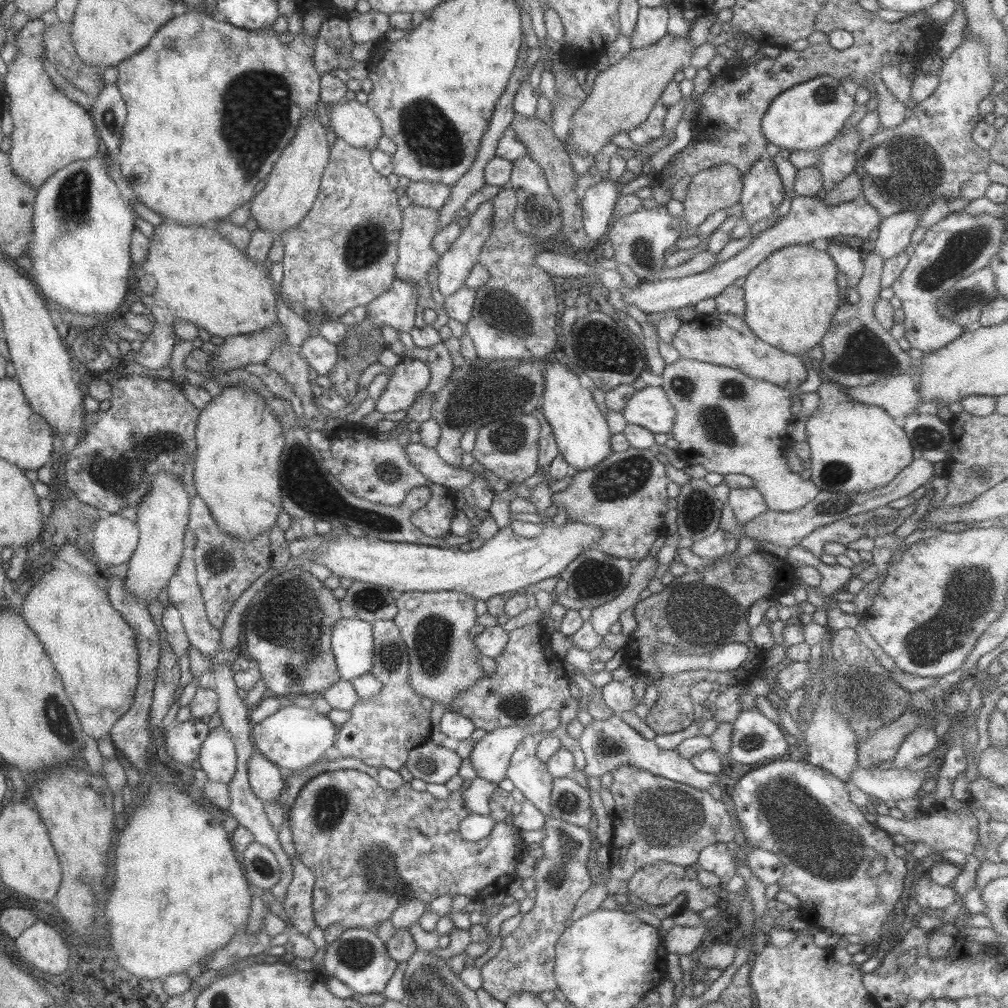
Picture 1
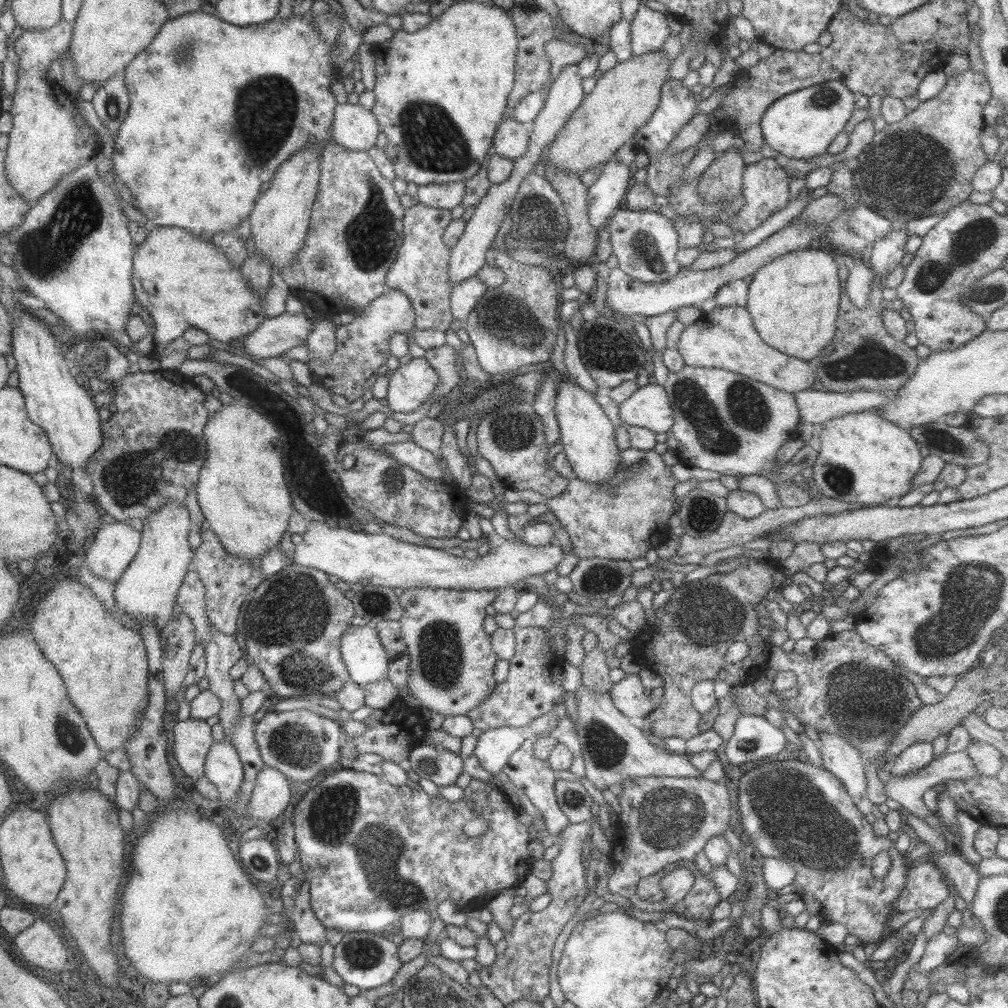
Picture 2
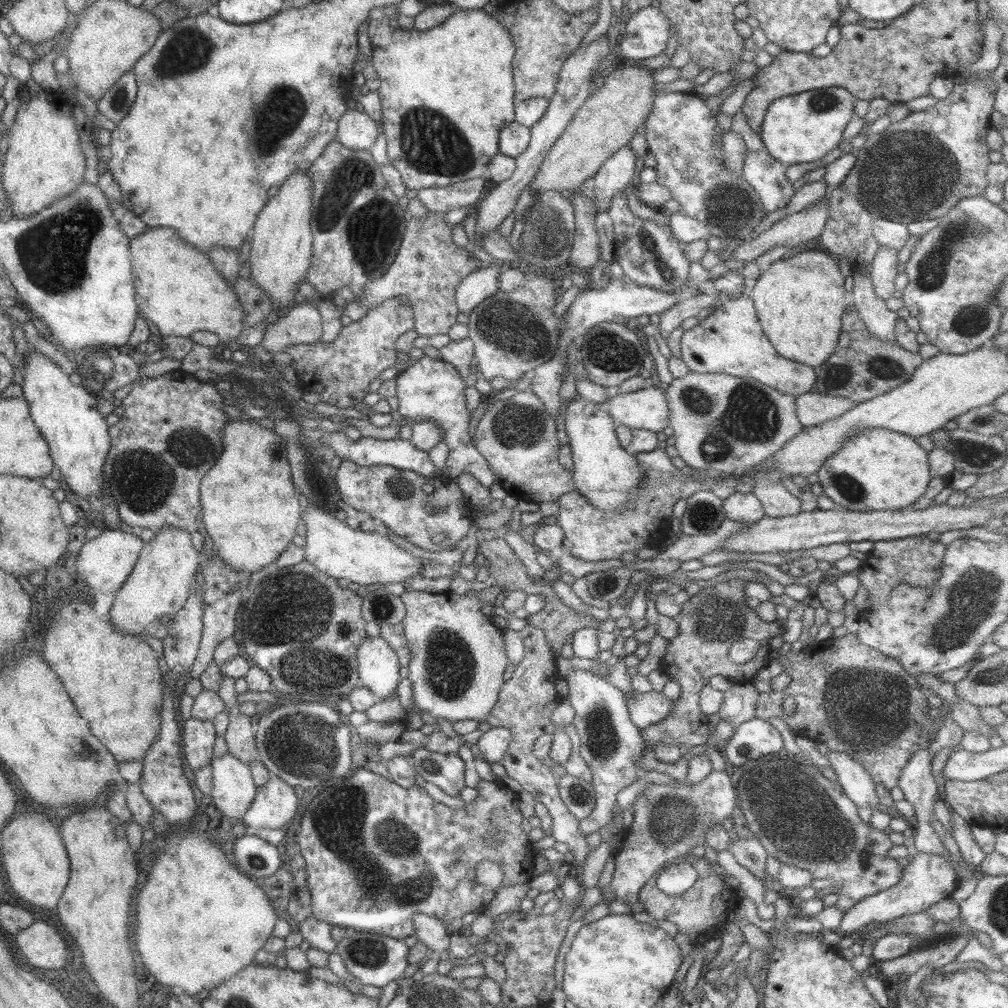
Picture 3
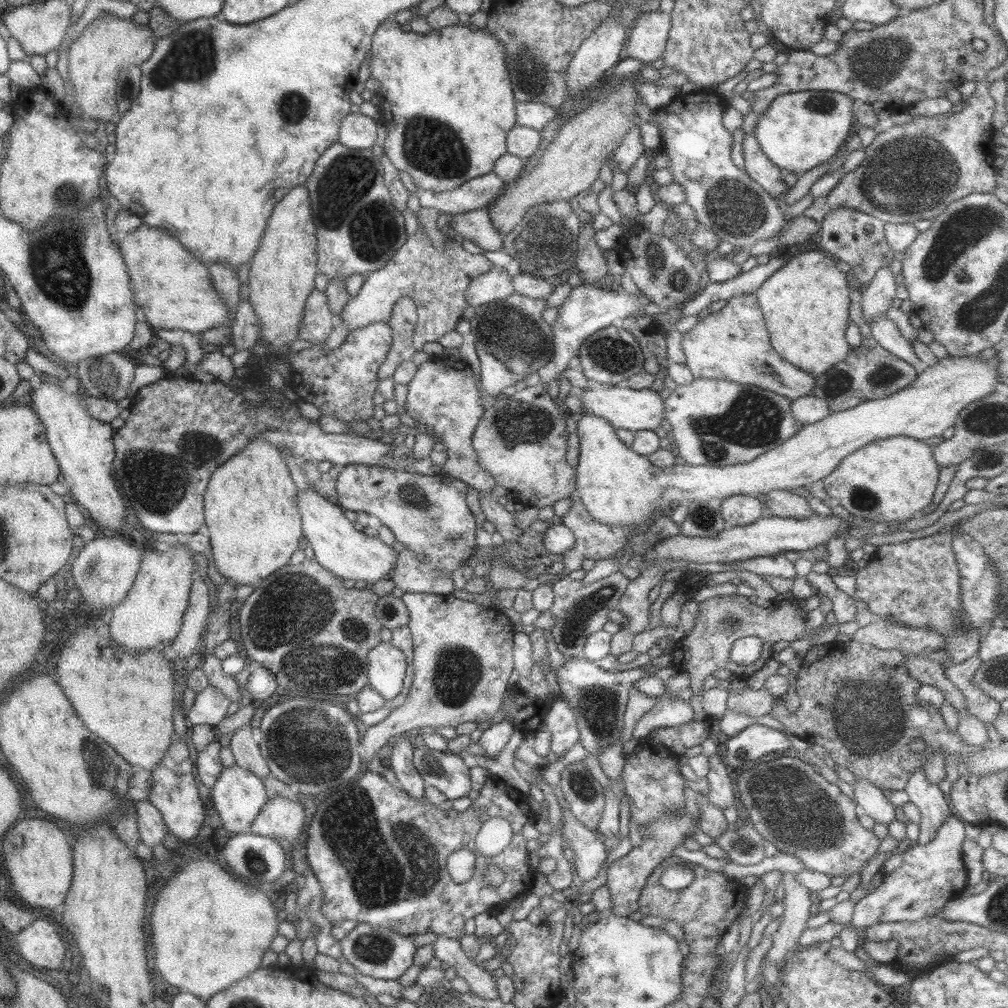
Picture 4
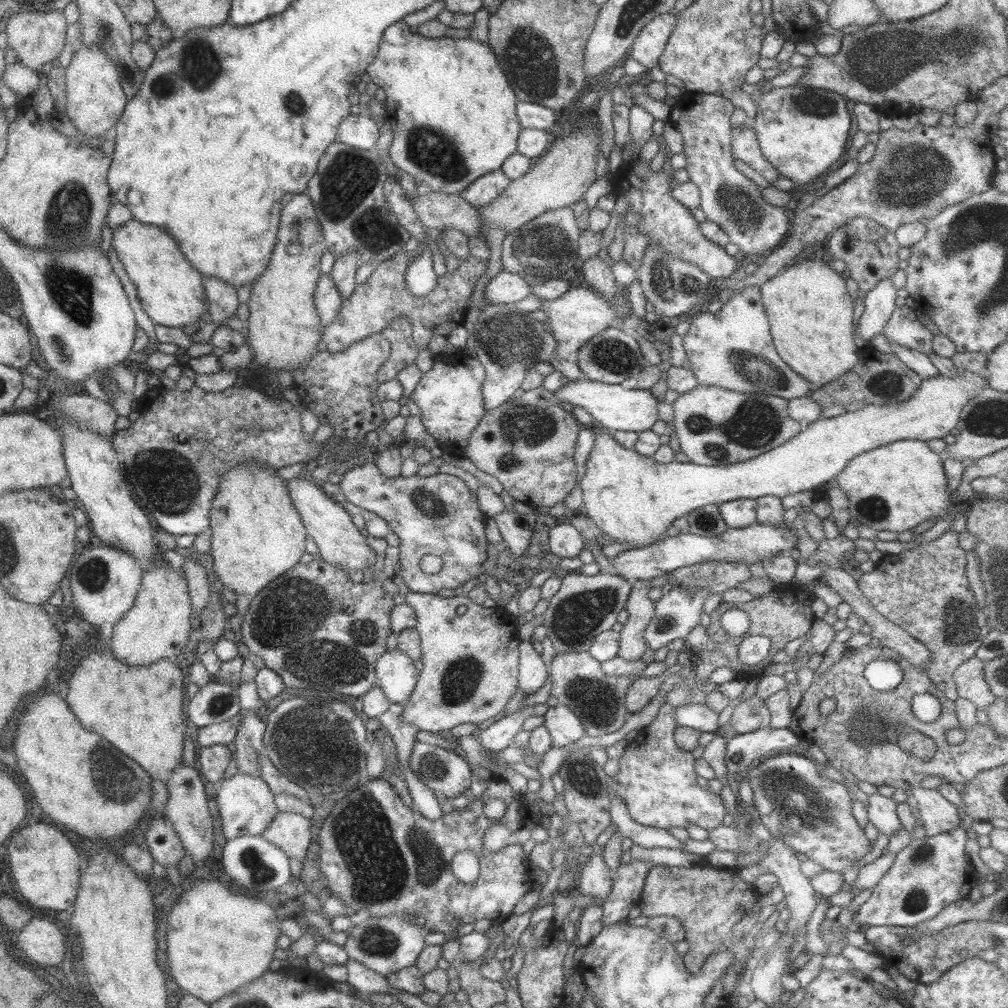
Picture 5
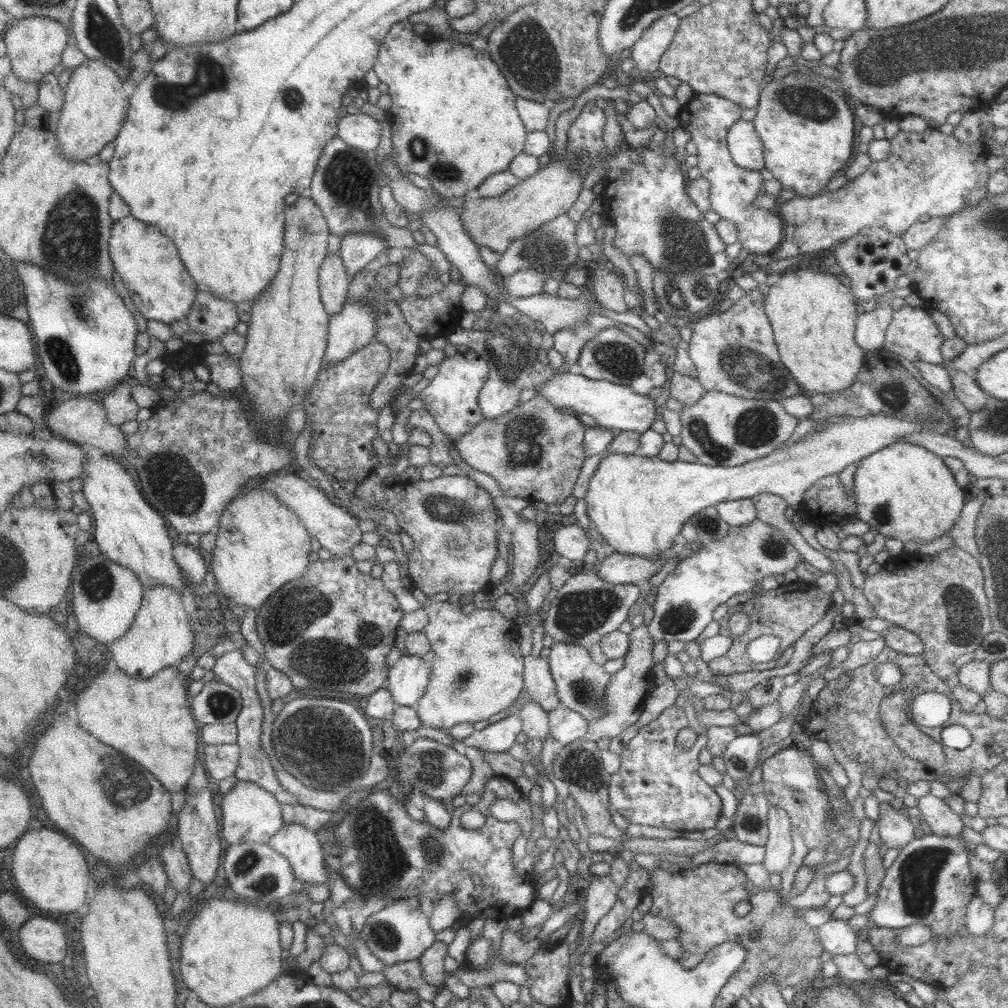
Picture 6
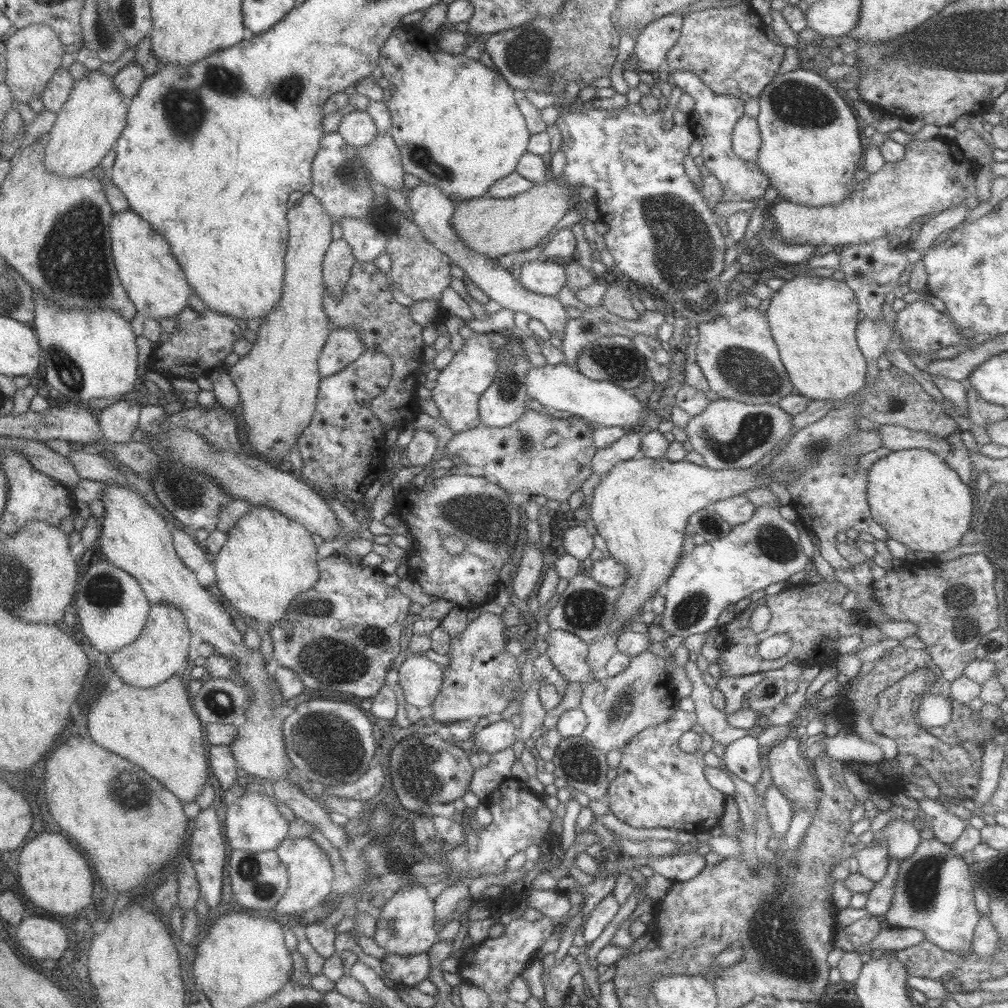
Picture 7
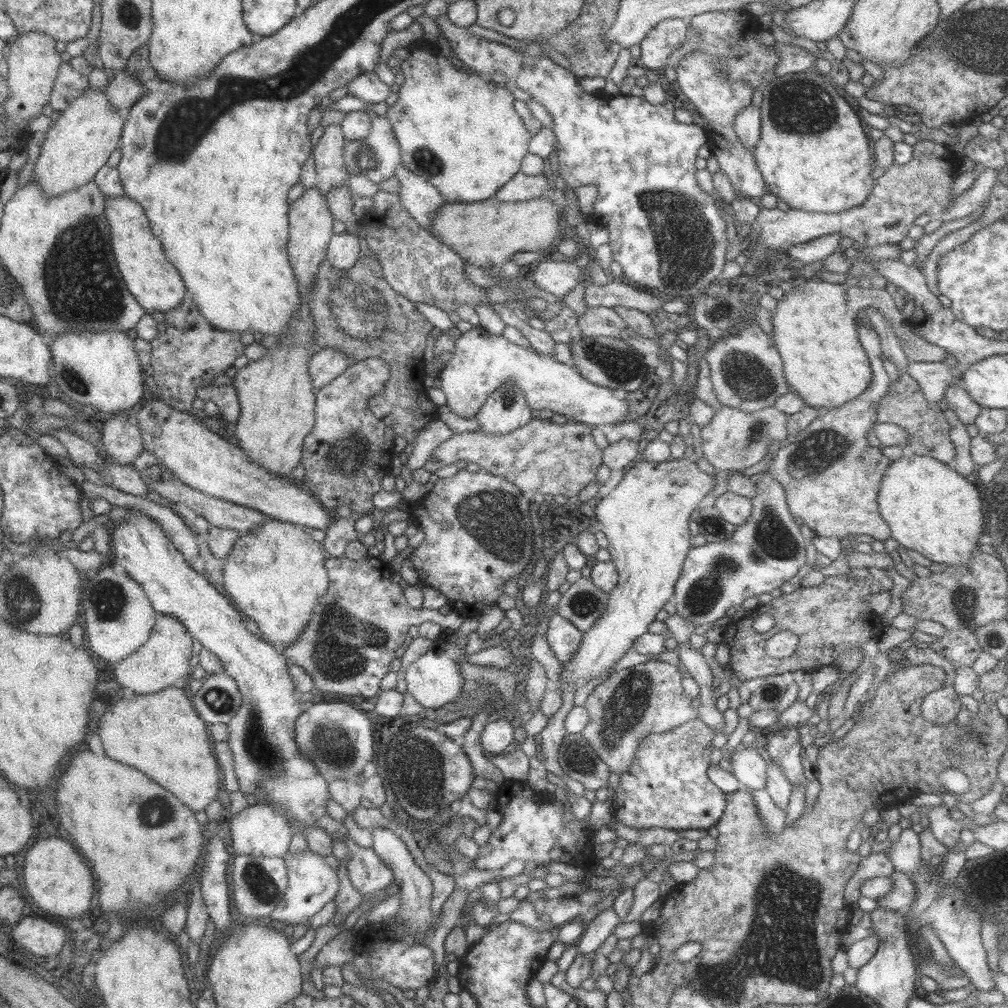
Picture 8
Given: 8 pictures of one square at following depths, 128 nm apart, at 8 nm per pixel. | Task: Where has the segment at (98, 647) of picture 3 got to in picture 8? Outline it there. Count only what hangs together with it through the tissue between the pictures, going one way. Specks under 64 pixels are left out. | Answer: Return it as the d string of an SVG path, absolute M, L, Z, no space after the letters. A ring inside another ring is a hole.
M181 685L114 704L102 716L98 736L110 758L140 770L190 810L205 811L218 797L221 768L212 753L208 724L200 718Z

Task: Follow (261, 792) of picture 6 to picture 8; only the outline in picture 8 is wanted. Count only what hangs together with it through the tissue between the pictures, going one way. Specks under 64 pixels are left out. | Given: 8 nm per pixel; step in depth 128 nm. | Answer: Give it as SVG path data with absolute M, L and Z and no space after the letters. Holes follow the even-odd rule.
M251 802L249 807L234 814L228 831L232 837L232 848L238 856L278 858L283 858L291 848L294 833L286 818L280 816L270 805L262 802Z

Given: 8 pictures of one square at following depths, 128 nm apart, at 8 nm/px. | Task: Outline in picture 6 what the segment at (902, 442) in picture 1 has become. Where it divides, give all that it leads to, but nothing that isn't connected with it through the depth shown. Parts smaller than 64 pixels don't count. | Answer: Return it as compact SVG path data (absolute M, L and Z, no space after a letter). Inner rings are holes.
M898 441L858 462L853 481L856 518L874 527L885 537L896 538L903 543L916 542L920 546L946 535L958 521L966 503L963 490L967 491L956 484L952 472L936 454L923 447Z

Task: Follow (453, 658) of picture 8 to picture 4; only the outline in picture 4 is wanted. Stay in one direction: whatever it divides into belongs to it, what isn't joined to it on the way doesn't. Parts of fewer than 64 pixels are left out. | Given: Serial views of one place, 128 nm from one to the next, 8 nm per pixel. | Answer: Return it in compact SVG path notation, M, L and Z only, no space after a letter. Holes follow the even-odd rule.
M381 642L368 653L368 686L392 700L402 692L408 659L391 642Z

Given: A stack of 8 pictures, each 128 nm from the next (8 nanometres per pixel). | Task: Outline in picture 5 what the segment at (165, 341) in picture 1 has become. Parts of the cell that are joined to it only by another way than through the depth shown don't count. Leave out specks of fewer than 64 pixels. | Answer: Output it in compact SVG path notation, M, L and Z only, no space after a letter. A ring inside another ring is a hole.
M134 219L116 228L113 233L111 246L114 246L118 260L136 286L142 310L148 314L150 320L156 325L170 328L198 324L207 307L203 276L188 264L176 240L159 227Z

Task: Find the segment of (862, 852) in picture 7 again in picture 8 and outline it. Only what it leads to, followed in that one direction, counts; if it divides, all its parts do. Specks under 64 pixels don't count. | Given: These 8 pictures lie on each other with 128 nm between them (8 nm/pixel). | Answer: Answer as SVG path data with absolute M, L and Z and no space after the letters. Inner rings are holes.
M871 852L861 857L854 876L844 886L844 899L849 906L855 905L861 896L860 887L871 878L888 877L893 873L893 864L886 853Z

